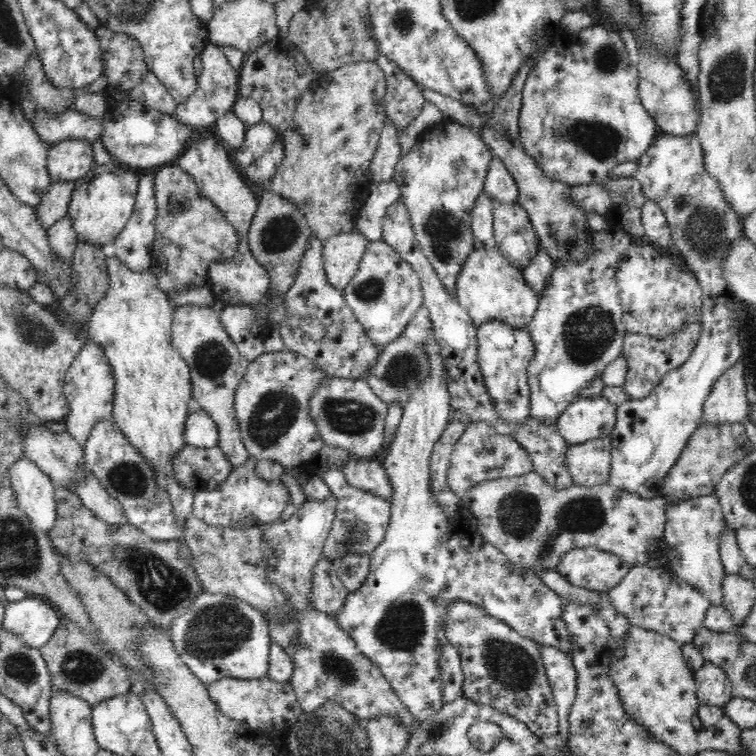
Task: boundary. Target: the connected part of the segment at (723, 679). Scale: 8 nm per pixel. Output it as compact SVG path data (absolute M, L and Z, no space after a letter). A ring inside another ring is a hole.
M705 662L695 673L696 696L699 704L722 707L730 699L733 684L724 670Z

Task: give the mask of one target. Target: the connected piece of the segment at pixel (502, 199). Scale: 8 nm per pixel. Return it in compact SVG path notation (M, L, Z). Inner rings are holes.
M494 157L490 161L483 191L492 197L494 202L505 205L516 203L518 200L519 188L517 182L507 166L498 157Z

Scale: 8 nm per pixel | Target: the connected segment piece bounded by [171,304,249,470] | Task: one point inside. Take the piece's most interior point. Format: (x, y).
(216, 366)

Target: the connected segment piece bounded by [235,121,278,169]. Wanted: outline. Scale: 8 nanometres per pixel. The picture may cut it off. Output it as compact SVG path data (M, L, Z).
M264 121L247 126L243 146L236 151L236 163L245 169L262 157L275 144L277 132Z

